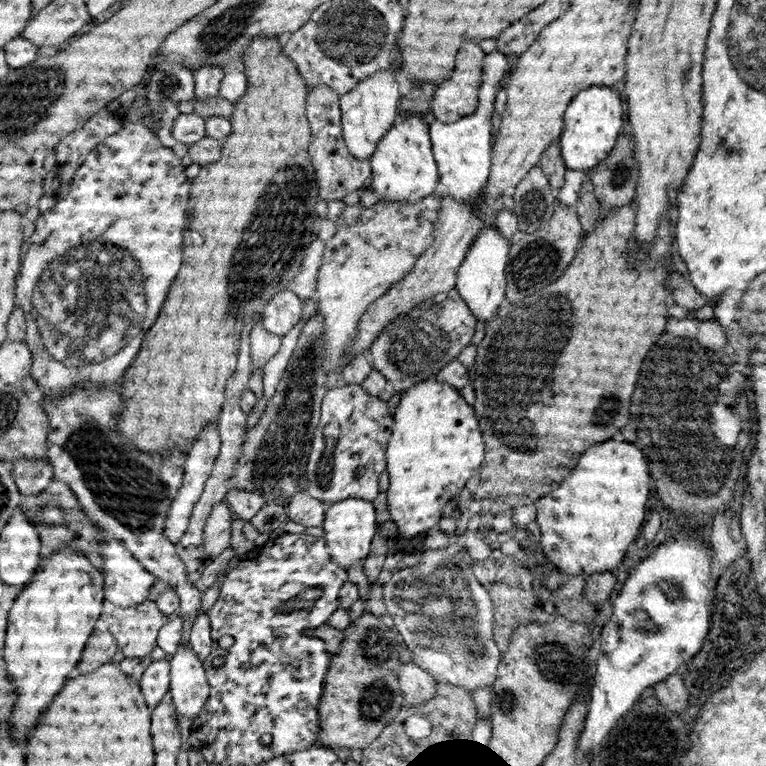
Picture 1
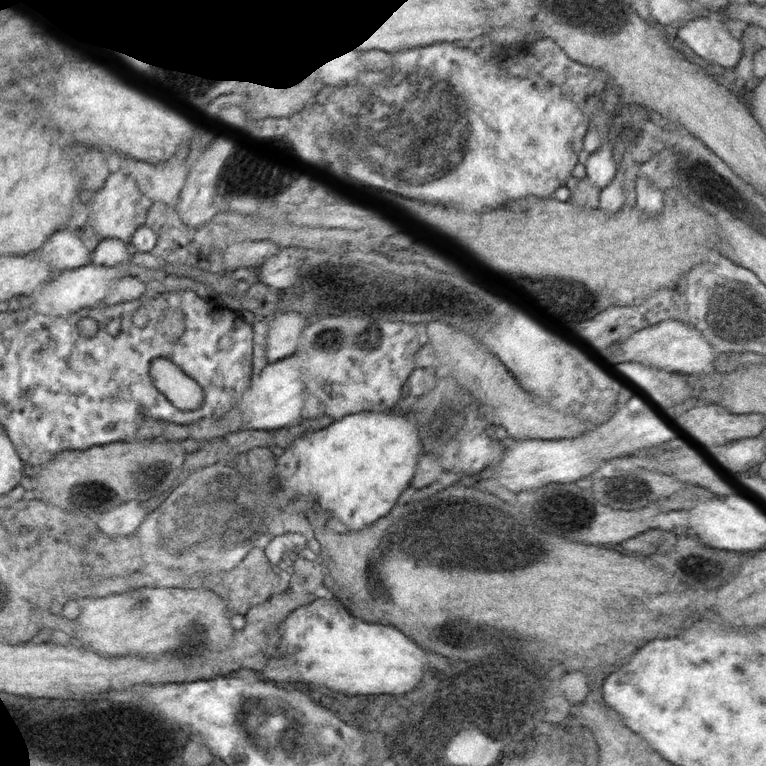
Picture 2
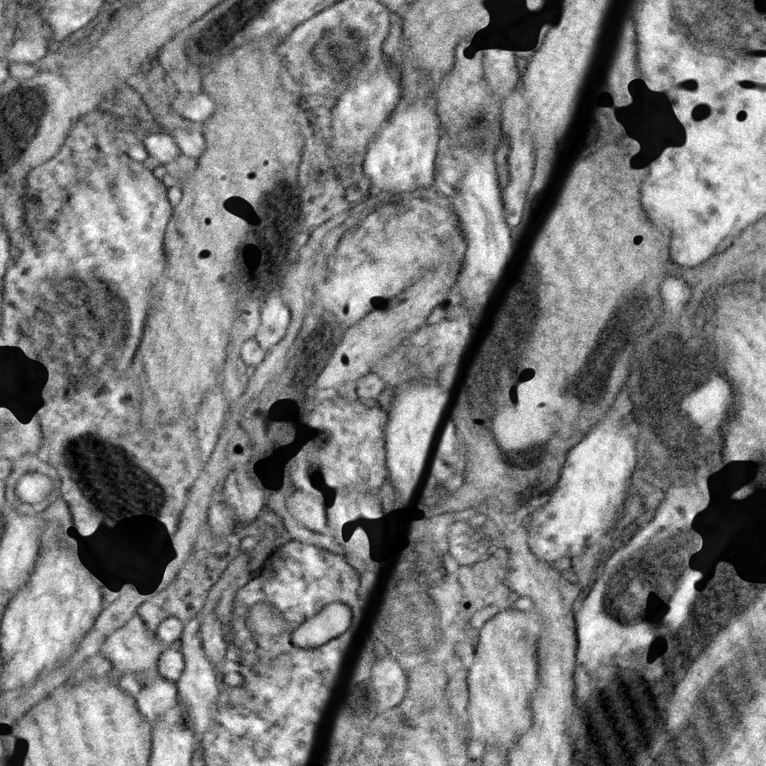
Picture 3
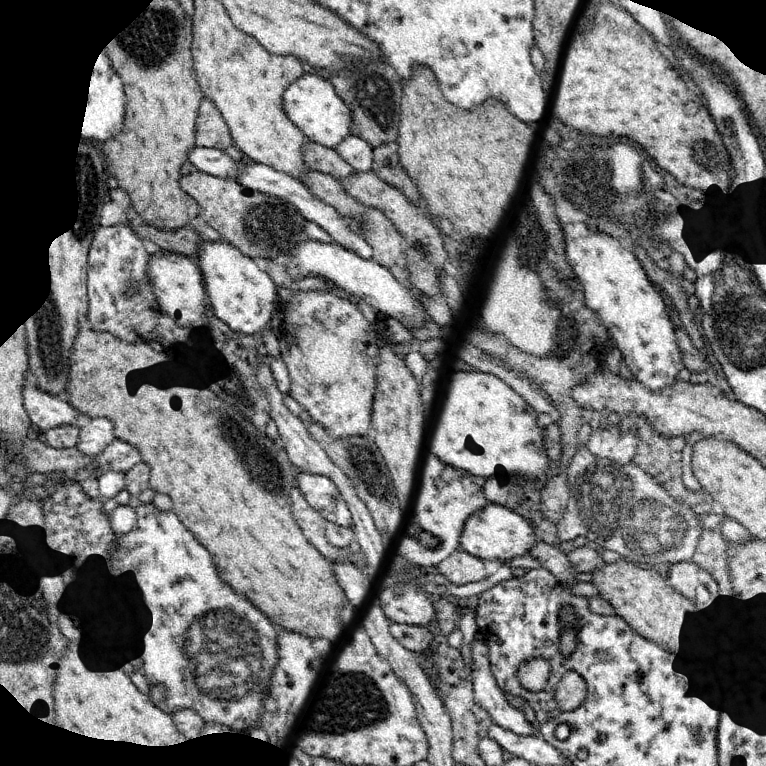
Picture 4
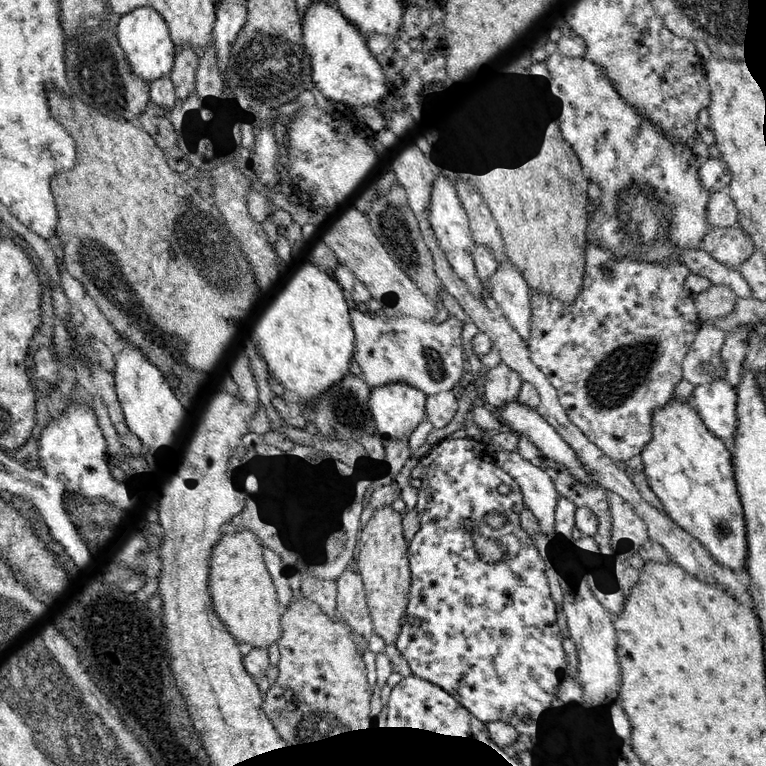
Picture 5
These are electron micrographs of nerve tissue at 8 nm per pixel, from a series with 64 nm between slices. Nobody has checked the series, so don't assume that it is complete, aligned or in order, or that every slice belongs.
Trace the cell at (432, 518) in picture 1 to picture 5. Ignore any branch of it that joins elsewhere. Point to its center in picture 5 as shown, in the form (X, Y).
(300, 324)

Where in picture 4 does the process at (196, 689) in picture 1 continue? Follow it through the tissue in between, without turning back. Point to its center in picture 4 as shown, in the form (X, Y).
(542, 753)

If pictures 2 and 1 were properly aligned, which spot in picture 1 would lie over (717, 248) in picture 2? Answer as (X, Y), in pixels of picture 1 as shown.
(289, 32)

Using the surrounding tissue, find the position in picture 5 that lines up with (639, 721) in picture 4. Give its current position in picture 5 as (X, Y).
(478, 623)

